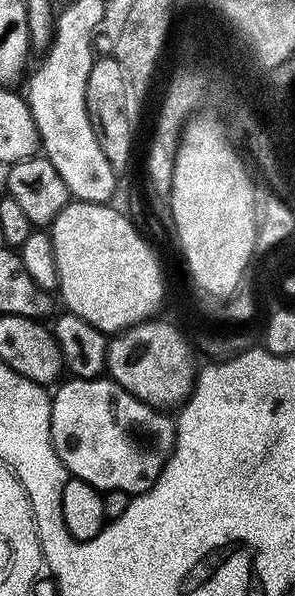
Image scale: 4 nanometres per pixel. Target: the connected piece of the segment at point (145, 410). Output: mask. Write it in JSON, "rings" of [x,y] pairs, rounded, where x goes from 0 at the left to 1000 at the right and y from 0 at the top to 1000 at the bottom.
{"rings":[[[244,633],[227,639],[241,641],[217,639],[173,668],[173,743],[203,784],[339,826],[492,827],[539,804],[593,755],[597,703],[454,668],[373,633]]]}

